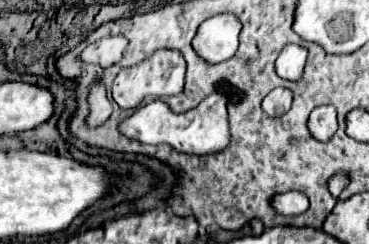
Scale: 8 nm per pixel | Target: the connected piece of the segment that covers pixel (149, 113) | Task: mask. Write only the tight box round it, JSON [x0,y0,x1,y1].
[119,94,230,156]

